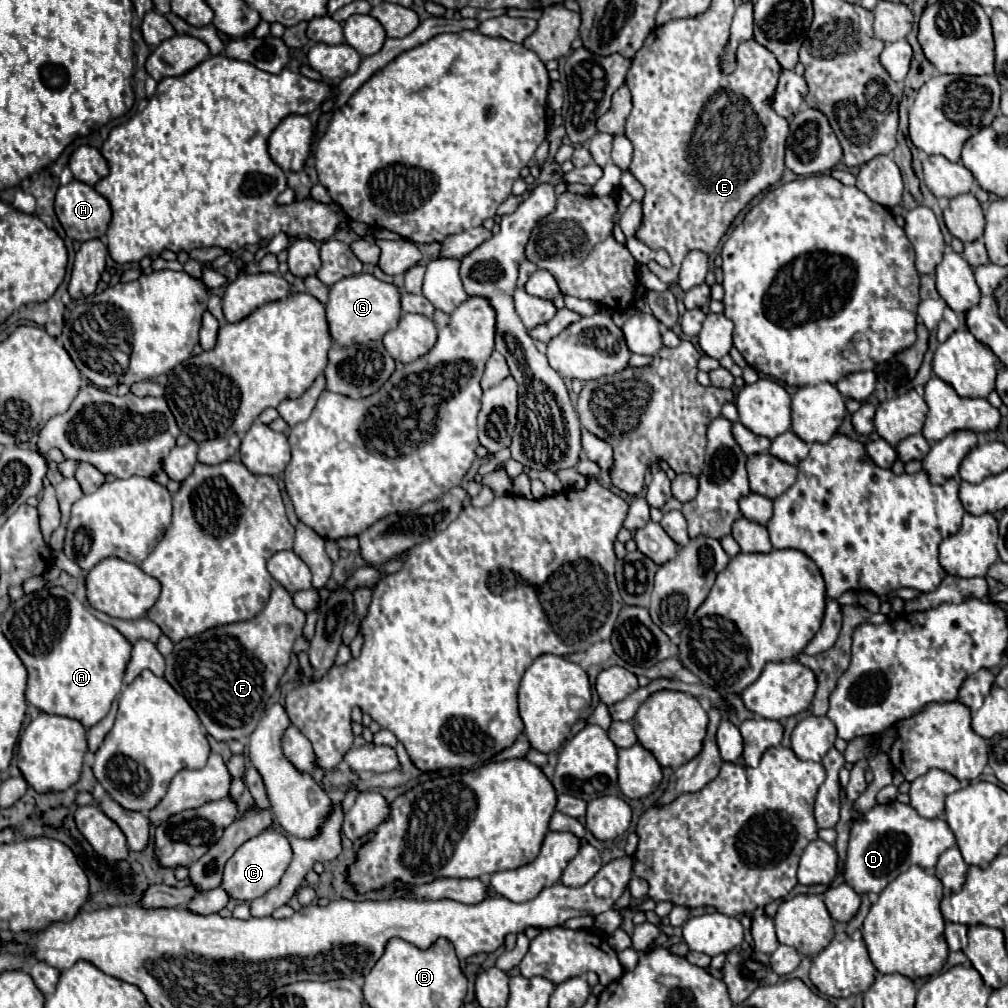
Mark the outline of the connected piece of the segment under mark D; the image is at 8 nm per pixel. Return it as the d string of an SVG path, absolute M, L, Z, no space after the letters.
M897 800L889 804L879 804L863 814L859 820L855 820L851 828L845 882L857 894L879 894L911 864L917 864L921 868L933 868L939 856L951 846L955 846L955 836L943 818L923 818L917 814L915 808Z

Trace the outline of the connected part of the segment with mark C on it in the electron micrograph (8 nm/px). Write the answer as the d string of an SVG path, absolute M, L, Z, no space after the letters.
M275 830L263 832L261 836L245 842L231 856L231 860L227 862L227 866L223 870L221 886L225 888L225 892L231 898L251 902L251 900L263 896L265 892L269 892L271 888L275 888L279 884L281 876L285 874L285 870L287 870L287 866L291 862L291 856L293 856L293 852L291 852L291 846L289 846L289 840L287 840L285 834L275 832Z

